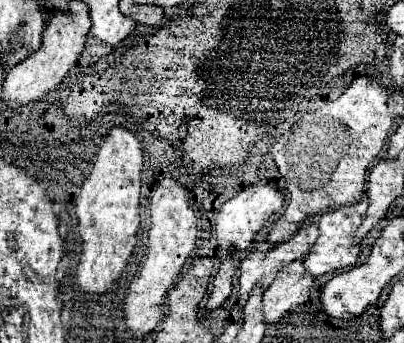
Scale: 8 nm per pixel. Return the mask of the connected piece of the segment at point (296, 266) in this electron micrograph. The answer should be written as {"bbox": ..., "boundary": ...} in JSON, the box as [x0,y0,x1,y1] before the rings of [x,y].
{"bbox":[263,259,315,323],"boundary":[[[301,259],[289,263],[283,271],[279,271],[263,295],[263,315],[267,323],[277,323],[283,313],[295,305],[305,303],[309,299],[313,283],[315,277],[305,275],[305,265]]]}

